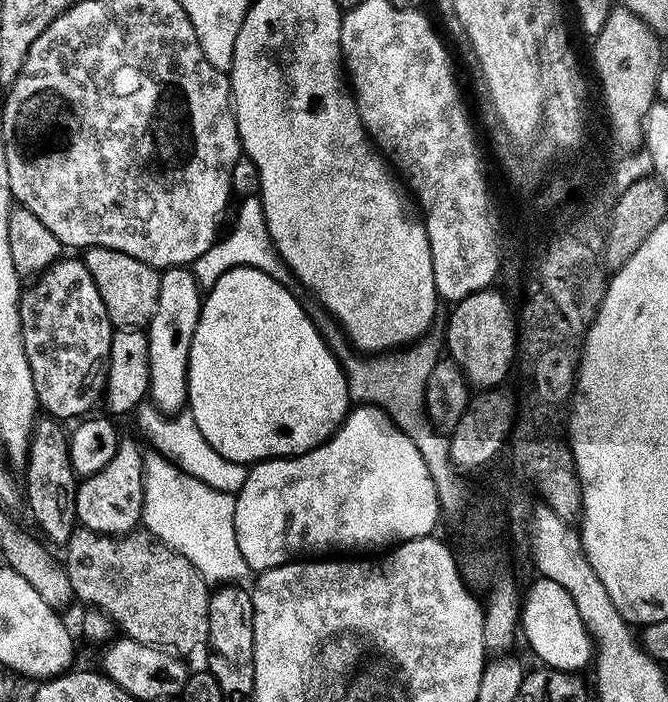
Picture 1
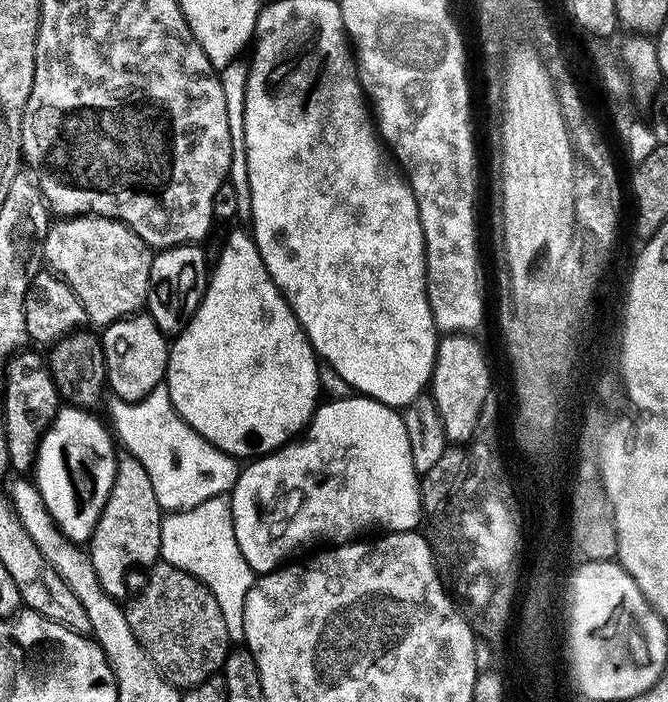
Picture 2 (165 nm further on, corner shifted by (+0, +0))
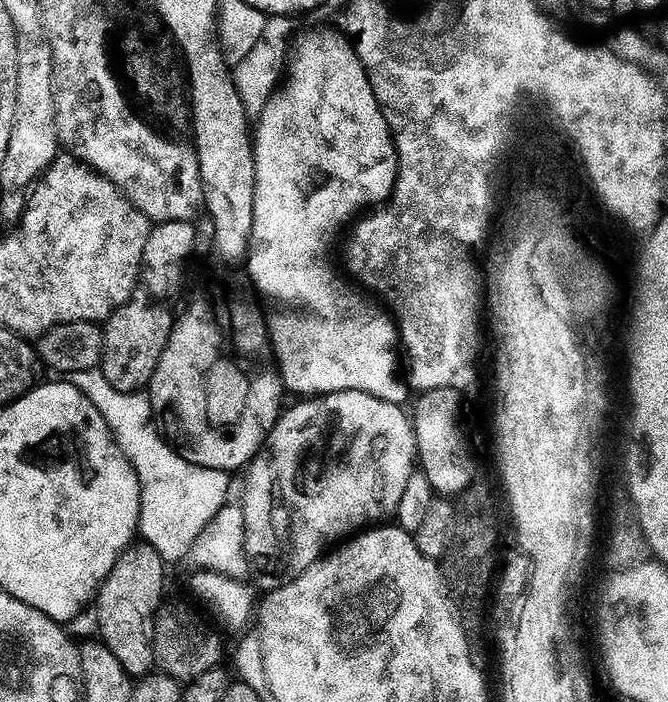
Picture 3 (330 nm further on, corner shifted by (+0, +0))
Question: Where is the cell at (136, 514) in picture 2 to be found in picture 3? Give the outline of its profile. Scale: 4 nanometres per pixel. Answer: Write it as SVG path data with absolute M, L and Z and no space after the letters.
M131 544L117 556L94 597L94 605L96 616L100 619L99 639L112 651L114 658L118 658L129 677L143 678L153 667L152 620L162 603L160 595L164 592L165 561L149 544Z

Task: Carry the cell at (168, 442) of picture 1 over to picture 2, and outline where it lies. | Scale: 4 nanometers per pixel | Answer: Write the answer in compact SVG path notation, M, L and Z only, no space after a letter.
M163 383L158 385L154 390L150 390L150 394L146 398L142 398L141 400L118 400L115 398L109 399L108 404L108 416L107 419L110 421L111 431L114 433L115 439L119 441L122 445L124 443L123 451L127 453L129 456L133 456L135 460L139 462L142 466L142 470L146 470L146 474L150 476L150 483L154 486L154 494L158 494L158 502L160 503L161 509L165 513L169 512L181 512L182 510L190 510L194 506L198 506L202 502L206 502L210 498L214 498L215 496L224 496L225 494L231 493L232 487L236 485L236 480L240 476L242 468L239 464L237 457L227 456L225 452L220 452L215 448L214 445L210 443L206 438L202 438L202 434L198 434L196 431L191 428L189 424L184 421L176 413L176 407L174 406L174 402L170 398L170 390L168 389L167 383Z

